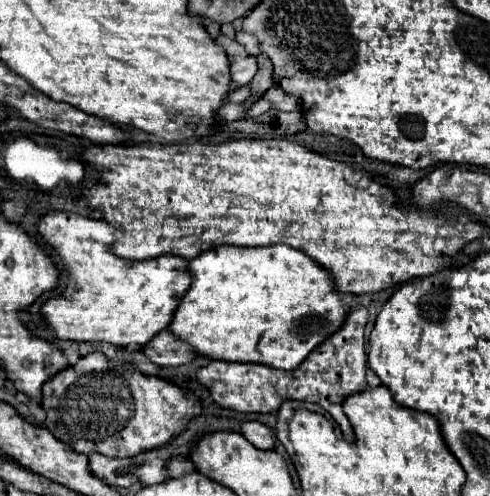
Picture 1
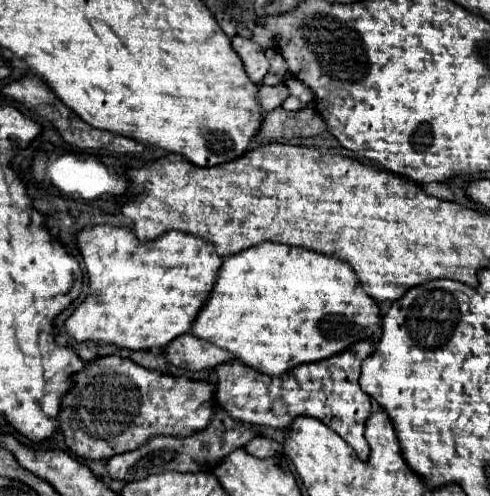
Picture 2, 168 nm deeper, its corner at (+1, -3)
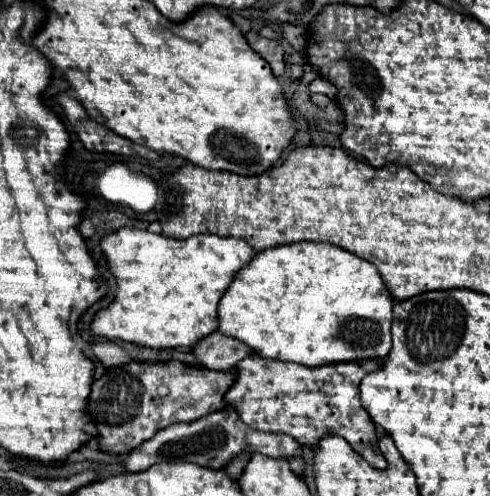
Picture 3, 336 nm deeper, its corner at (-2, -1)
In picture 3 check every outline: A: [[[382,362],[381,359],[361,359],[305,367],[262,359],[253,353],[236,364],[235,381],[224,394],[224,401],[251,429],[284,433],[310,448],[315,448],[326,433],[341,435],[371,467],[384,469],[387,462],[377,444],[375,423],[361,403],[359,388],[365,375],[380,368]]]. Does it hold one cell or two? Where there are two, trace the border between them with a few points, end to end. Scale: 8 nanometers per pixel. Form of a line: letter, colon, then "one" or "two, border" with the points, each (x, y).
A: one

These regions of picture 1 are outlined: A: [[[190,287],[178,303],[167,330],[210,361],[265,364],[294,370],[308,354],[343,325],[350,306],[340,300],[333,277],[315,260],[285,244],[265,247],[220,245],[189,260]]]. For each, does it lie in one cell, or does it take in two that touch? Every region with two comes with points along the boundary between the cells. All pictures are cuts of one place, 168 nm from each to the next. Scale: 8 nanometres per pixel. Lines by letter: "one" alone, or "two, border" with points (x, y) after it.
A: one

